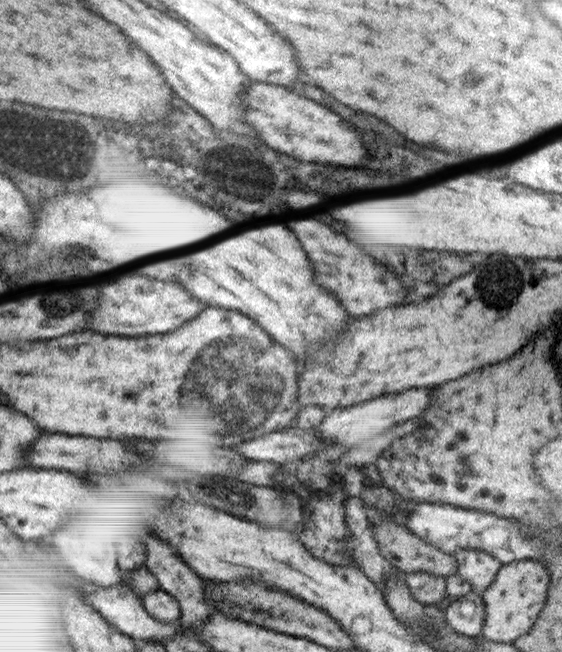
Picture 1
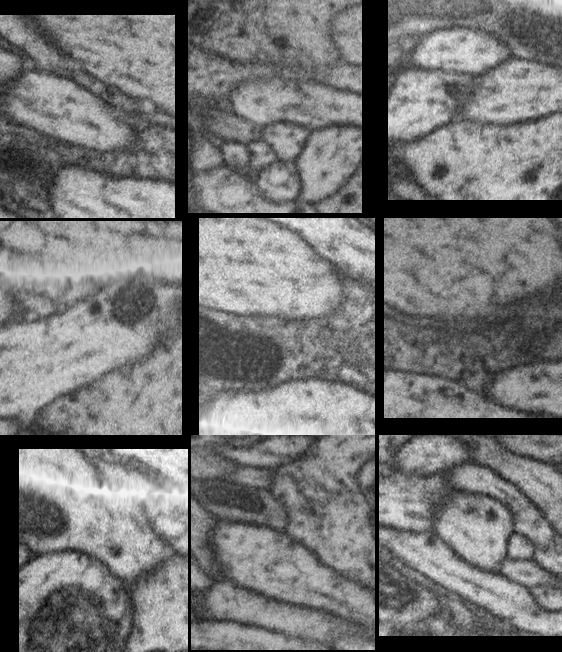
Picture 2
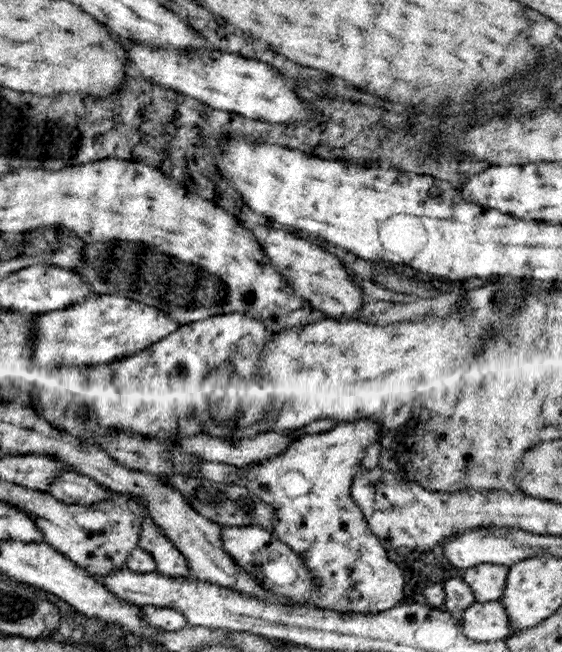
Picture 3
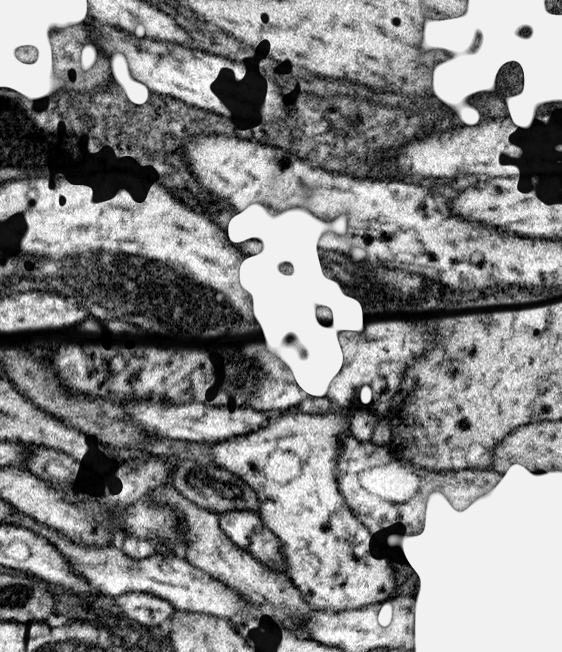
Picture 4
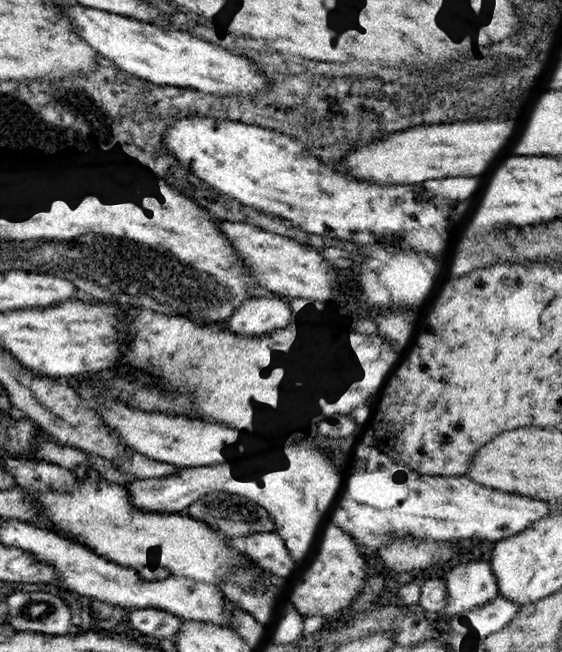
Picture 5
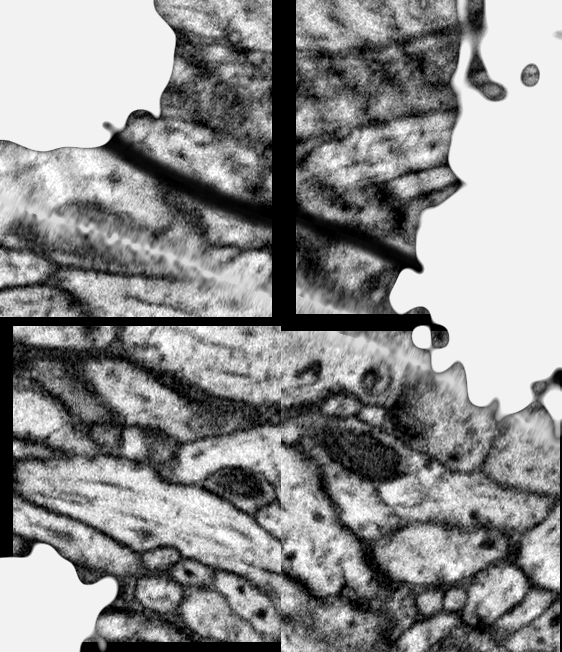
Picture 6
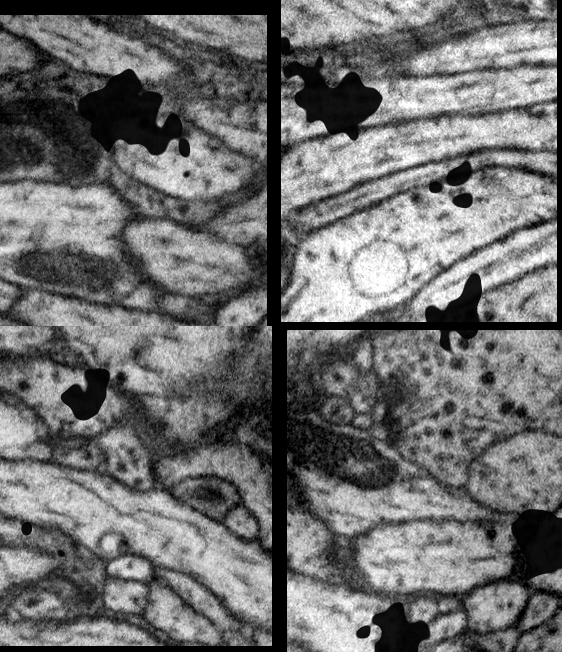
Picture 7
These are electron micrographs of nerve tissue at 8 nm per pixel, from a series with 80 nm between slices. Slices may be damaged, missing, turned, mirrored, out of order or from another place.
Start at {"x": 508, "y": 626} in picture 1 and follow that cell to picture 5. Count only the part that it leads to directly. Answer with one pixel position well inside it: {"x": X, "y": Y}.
{"x": 536, "y": 563}

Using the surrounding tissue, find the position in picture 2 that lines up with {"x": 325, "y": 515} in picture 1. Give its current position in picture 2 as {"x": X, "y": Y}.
{"x": 339, "y": 522}

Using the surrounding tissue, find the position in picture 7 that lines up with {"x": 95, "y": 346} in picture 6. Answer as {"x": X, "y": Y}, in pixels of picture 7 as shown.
{"x": 61, "y": 357}

